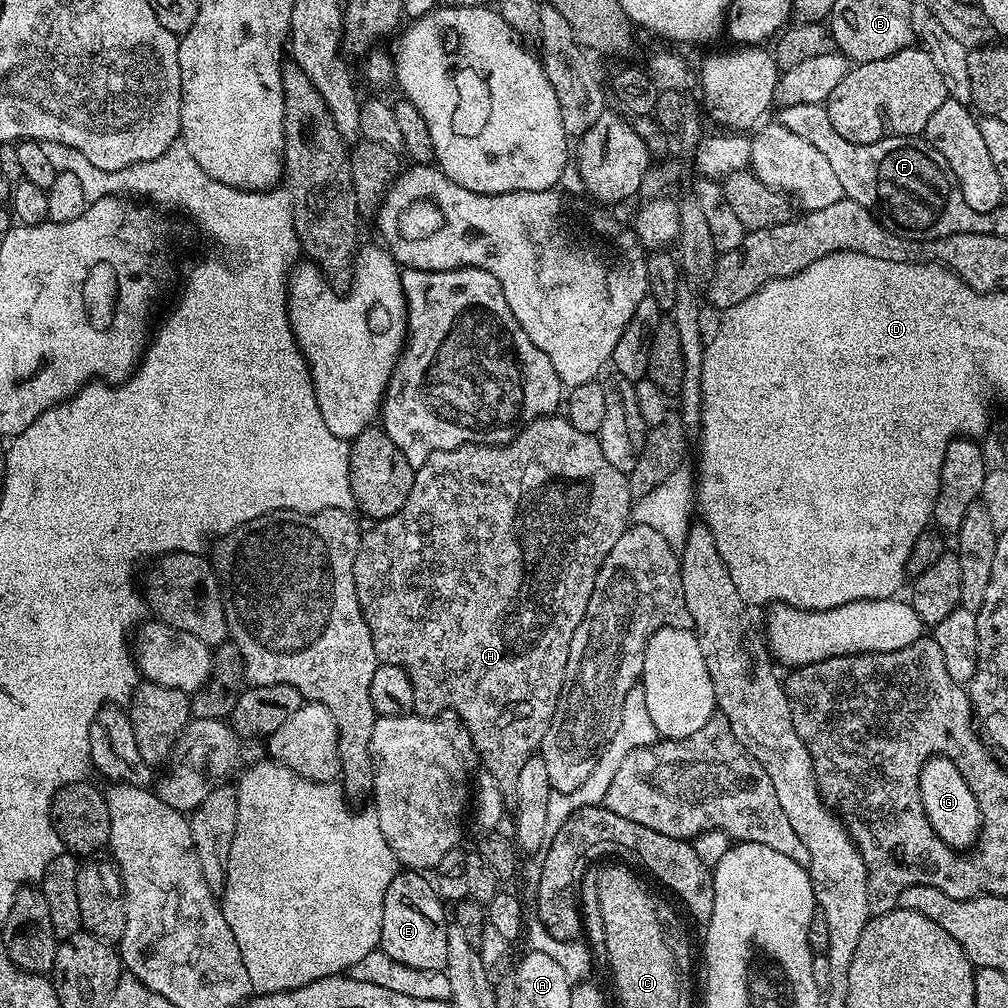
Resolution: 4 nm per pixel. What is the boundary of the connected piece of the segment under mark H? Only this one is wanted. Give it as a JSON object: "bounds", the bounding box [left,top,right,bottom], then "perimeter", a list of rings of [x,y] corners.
{"bounds":[354,414,634,806],"perimeter":[[[560,414],[539,416],[531,424],[525,424],[509,444],[459,444],[454,450],[430,454],[423,466],[415,469],[415,474],[406,506],[390,518],[375,521],[372,529],[369,532],[367,529],[360,537],[358,554],[354,558],[354,586],[360,609],[364,612],[366,626],[374,642],[377,661],[406,670],[414,686],[415,715],[436,718],[442,711],[456,711],[473,740],[479,763],[484,763],[483,771],[491,774],[494,782],[498,782],[504,791],[505,805],[512,806],[516,802],[518,774],[539,749],[556,713],[574,630],[578,630],[586,614],[586,606],[606,554],[610,554],[610,550],[614,550],[614,542],[622,538],[626,527],[624,519],[633,515],[634,497],[627,475],[614,470],[614,466],[606,462],[599,439],[593,434],[582,434],[582,430],[574,430],[572,423]]]}

